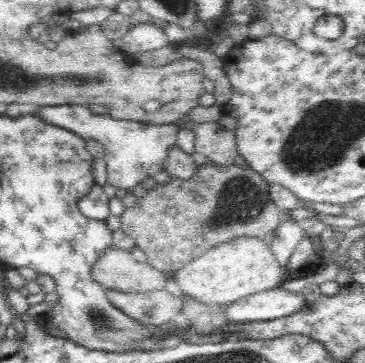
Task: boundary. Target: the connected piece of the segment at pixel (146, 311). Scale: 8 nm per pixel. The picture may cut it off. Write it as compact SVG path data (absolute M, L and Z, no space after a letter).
M171 278L165 281L163 288L155 291L123 292L106 289L105 293L113 306L147 325L164 326L179 320L182 308L179 295L183 293Z

